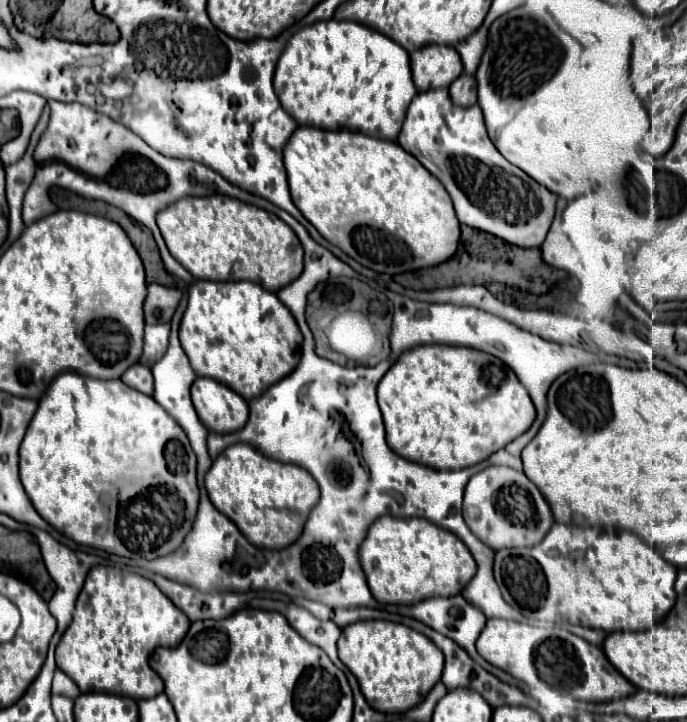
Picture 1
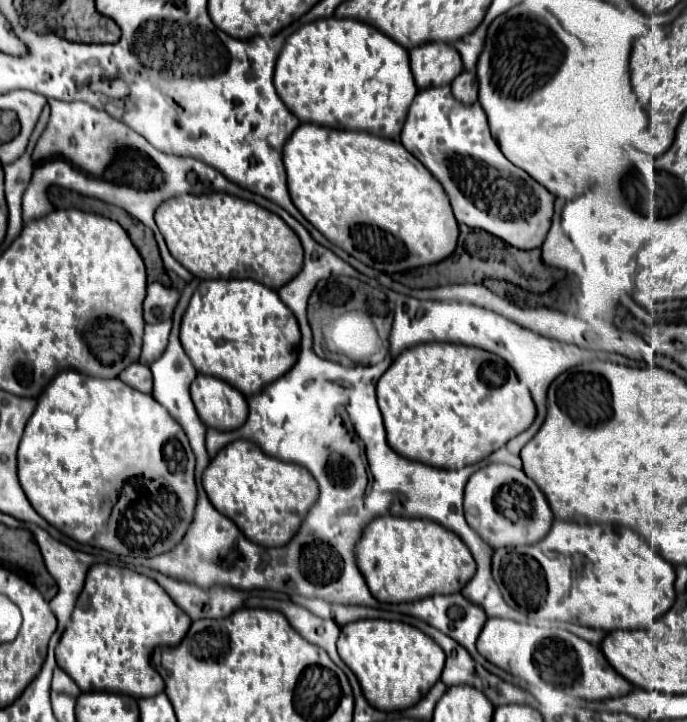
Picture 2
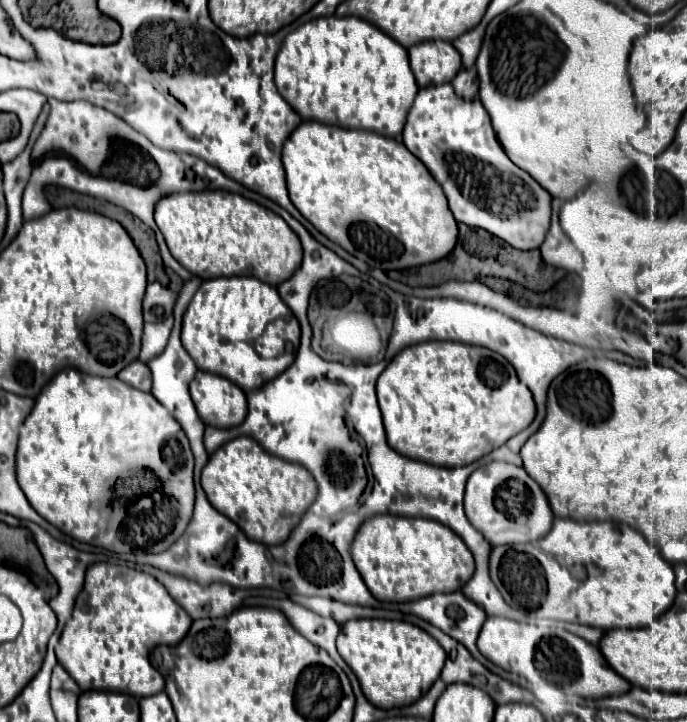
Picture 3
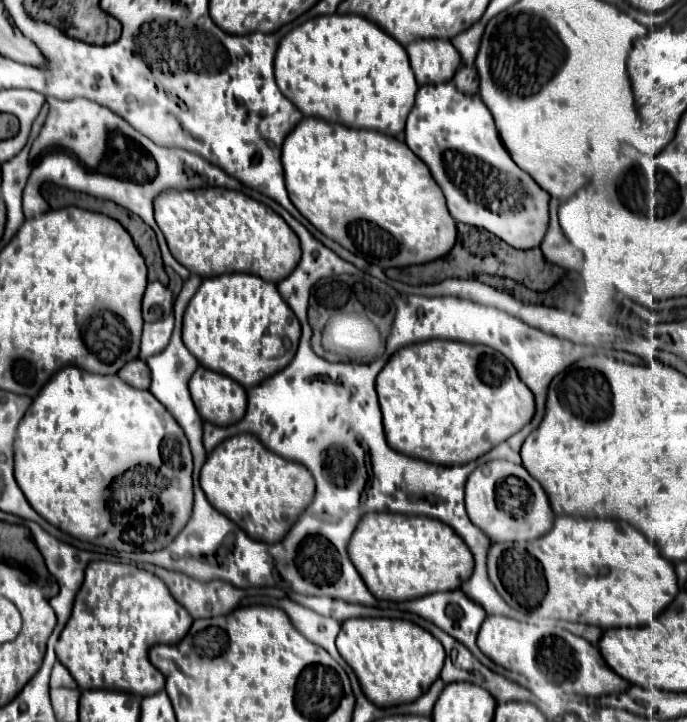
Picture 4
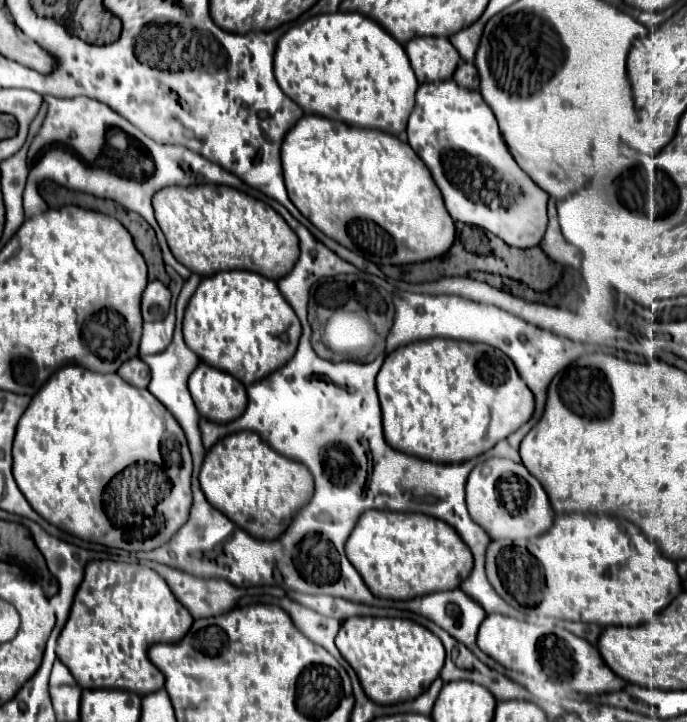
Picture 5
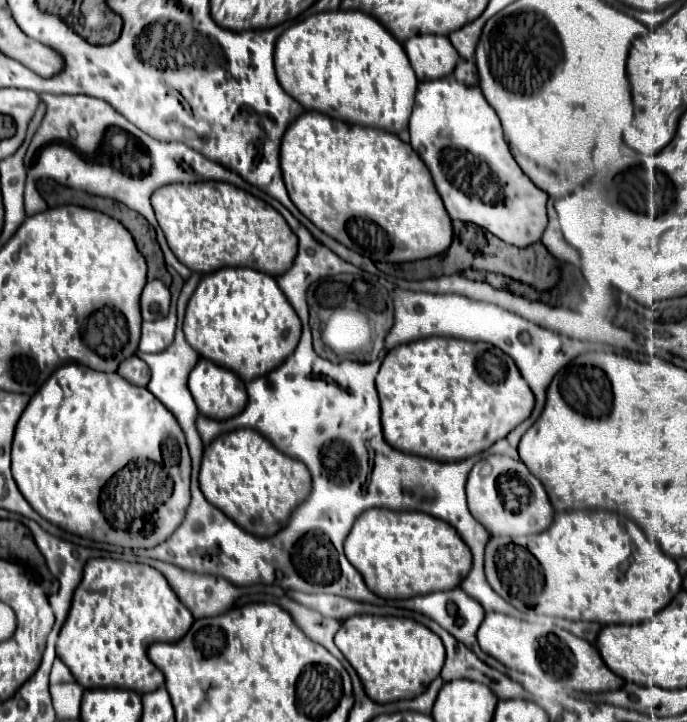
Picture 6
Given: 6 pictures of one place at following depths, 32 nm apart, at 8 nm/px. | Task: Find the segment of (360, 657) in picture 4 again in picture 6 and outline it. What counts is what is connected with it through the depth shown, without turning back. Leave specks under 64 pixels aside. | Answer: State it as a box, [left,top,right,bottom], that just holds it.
[334,616,446,704]

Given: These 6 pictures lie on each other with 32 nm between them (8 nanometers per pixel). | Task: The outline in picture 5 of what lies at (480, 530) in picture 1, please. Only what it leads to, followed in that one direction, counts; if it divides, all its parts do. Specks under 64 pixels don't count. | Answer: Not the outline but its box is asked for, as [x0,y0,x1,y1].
[466,458,554,540]

